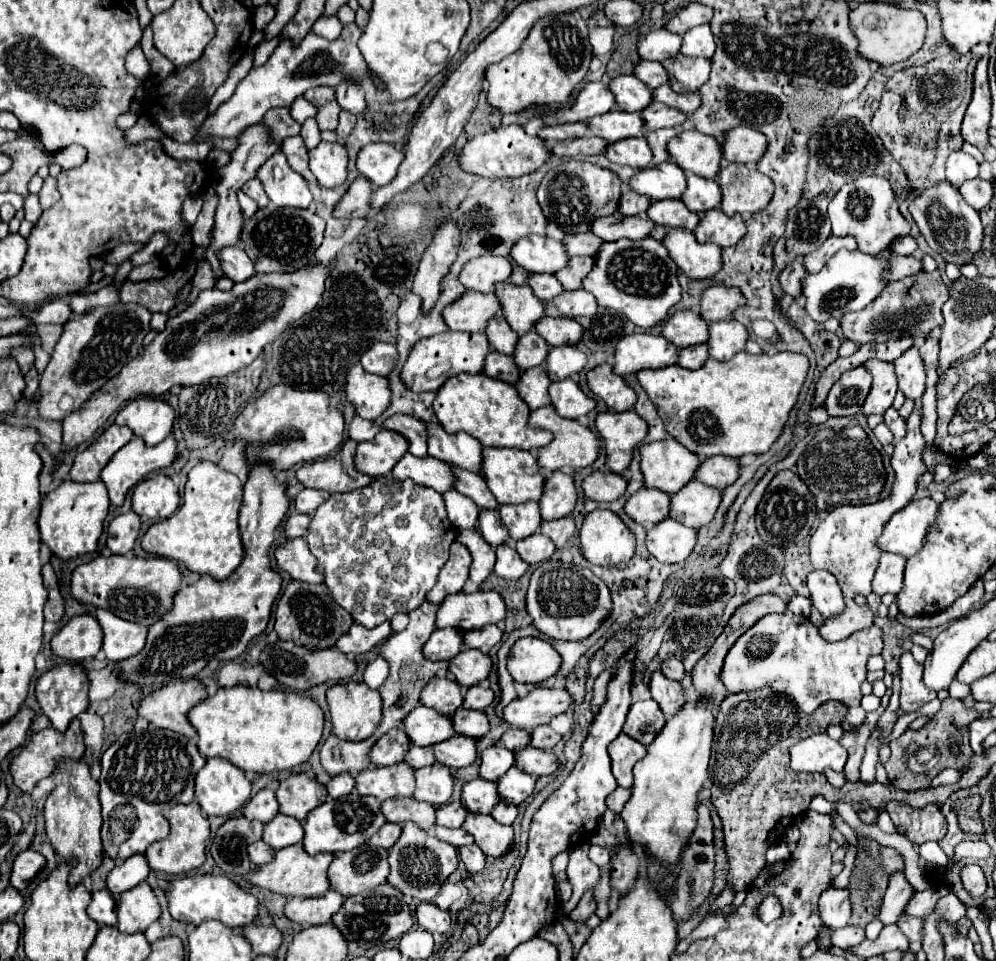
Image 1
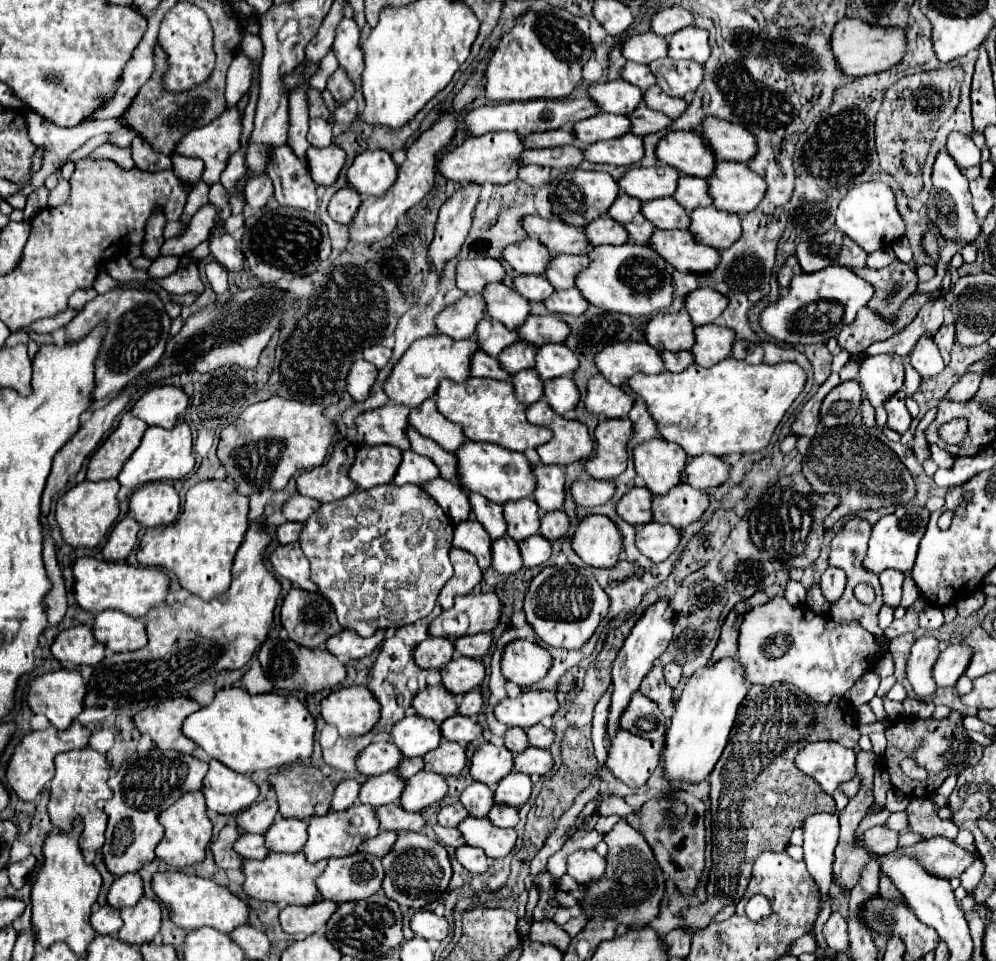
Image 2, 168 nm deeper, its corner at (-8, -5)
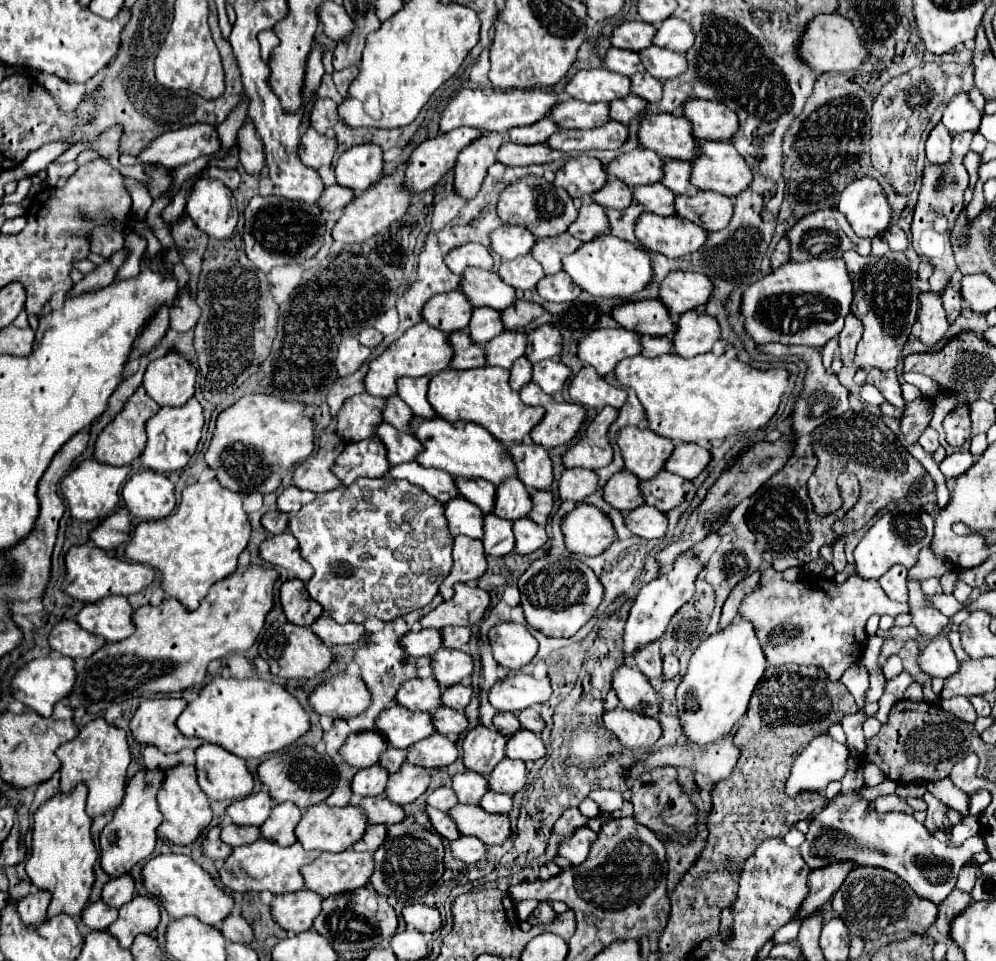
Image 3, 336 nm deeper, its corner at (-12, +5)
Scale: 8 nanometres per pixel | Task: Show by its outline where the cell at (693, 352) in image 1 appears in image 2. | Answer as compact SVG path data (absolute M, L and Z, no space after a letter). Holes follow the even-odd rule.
M661 352L665 360L667 372L683 372L689 364L693 364L693 356L689 352Z

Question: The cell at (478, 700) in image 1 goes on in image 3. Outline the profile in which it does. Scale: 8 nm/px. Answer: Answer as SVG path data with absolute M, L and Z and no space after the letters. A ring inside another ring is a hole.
M457 684L457 686L449 686L443 690L443 706L455 708L455 710L465 710L469 700L471 700L473 688L469 684Z

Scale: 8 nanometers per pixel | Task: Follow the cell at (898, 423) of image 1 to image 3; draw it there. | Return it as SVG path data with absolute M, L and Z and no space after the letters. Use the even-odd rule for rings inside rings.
M871 370L869 376L867 376L867 382L873 384L889 404L893 404L899 412L905 410L905 400L901 396L901 384L899 384L899 378L895 374L895 370L887 370L887 372L881 372L881 370Z

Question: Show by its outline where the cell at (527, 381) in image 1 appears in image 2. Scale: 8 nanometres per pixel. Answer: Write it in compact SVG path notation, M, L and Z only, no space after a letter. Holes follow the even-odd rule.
M535 368L517 372L513 376L513 386L515 386L515 396L521 404L533 404L543 396L543 380L537 376Z

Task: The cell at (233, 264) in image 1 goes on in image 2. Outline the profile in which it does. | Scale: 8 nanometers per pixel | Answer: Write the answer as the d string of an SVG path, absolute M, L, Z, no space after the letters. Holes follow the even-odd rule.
M215 222L211 234L209 234L209 248L215 260L225 266L231 272L237 272L245 266L245 256L237 248L237 242L231 234L223 230L223 222Z

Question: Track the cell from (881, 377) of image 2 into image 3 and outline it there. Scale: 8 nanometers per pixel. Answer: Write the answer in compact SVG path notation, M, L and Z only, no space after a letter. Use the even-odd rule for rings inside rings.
M845 252L843 260L853 278L855 298L853 314L861 318L865 332L857 344L855 366L861 370L893 370L899 362L899 354L911 334L915 316L917 316L917 288L913 280L917 272L911 268L905 252L887 252L885 256L861 256L857 252Z

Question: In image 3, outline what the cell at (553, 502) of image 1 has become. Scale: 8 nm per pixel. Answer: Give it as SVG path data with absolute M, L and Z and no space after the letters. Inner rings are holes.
M517 444L509 448L519 480L529 490L549 490L553 484L553 462L549 452L537 444Z

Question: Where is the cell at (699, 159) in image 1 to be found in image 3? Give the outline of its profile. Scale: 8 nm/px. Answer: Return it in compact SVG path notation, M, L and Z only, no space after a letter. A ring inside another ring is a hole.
M651 114L645 116L639 128L639 142L661 158L677 158L693 162L697 158L697 142L693 138L693 126L685 116Z

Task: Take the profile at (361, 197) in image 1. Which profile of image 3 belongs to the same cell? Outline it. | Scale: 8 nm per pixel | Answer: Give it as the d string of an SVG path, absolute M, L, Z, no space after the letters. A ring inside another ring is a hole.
M333 184L329 188L325 188L323 192L323 198L319 198L319 206L327 212L333 212L333 210L343 210L351 200L353 200L353 190L345 188L345 186L339 186L339 184Z

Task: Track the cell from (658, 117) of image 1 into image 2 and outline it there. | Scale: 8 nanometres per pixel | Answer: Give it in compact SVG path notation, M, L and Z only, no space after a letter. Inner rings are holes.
M639 104L637 110L633 110L629 114L629 120L631 120L631 134L635 134L635 136L645 136L651 132L665 130L673 122L671 118L663 116L661 112L653 112L643 104Z

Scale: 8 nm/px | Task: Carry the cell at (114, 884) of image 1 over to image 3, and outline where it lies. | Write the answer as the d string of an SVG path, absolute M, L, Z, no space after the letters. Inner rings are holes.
M131 874L111 878L101 892L101 898L115 908L121 908L123 904L127 904L129 900L133 900L133 896L135 896L135 880Z

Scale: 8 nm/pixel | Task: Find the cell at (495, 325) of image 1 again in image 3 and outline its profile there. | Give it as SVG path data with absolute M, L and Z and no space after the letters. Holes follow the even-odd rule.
M475 308L471 322L469 322L469 334L471 340L477 344L487 344L495 336L503 332L503 322L501 322L501 312L493 308Z

